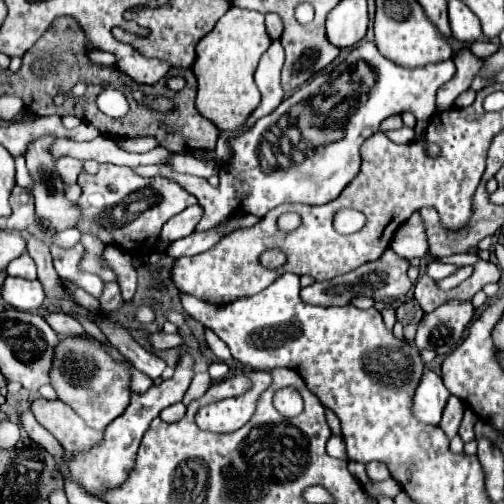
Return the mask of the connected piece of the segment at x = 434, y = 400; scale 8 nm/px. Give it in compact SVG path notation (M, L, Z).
M425 371L413 399L413 413L419 421L437 425L441 421L441 413L451 393L443 385L443 379L435 371Z

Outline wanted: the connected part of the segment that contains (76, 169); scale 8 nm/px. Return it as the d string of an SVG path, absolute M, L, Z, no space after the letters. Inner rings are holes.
M61 157L61 159L57 159L55 167L57 167L59 177L63 177L63 183L73 185L77 181L77 175L83 169L83 163L79 159L73 159L73 157Z

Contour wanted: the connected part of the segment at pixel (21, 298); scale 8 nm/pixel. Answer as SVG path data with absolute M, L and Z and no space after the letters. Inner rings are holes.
M7 275L1 287L1 297L15 309L35 311L41 307L45 293L39 281L29 281L29 279Z

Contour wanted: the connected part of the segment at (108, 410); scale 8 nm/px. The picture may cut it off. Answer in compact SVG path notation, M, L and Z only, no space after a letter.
M59 335L59 349L55 351L55 361L51 365L51 387L61 401L85 419L87 425L103 431L129 405L131 369L131 363L113 359L95 337Z

